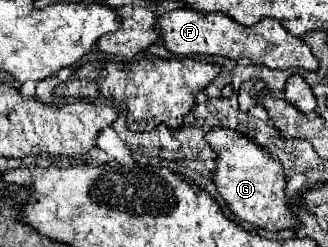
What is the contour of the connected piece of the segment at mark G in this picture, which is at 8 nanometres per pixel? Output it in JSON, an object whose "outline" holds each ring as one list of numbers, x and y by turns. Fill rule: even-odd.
{"outline":[[213,129,205,135,207,143,217,151,215,167,215,185,223,195,229,209,241,219,265,231,291,229,299,223,295,213,291,213,285,191,285,171,279,159,273,159,271,153,257,143,249,141,245,135,233,129]]}

